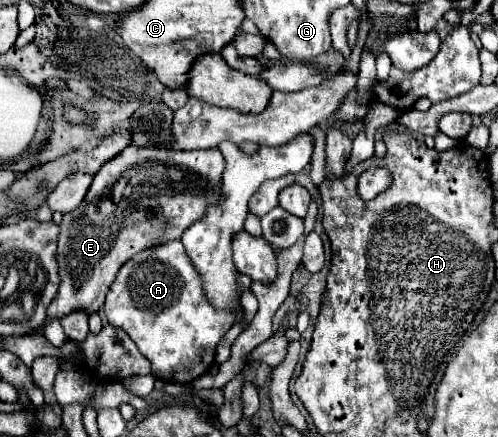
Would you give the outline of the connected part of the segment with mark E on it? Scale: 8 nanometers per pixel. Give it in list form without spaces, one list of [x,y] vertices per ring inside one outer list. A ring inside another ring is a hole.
[[[127,146],[121,154],[111,158],[101,166],[95,174],[93,184],[83,198],[83,202],[63,216],[61,232],[59,232],[59,274],[61,286],[57,298],[47,308],[47,320],[61,320],[71,312],[99,312],[105,296],[109,292],[111,282],[115,280],[119,268],[133,258],[137,252],[151,248],[155,244],[163,244],[169,240],[181,238],[185,228],[189,228],[195,220],[199,220],[207,206],[215,204],[221,194],[221,174],[225,168],[225,160],[217,148],[211,150],[189,150],[189,152],[175,152],[163,148],[137,148]],[[147,208],[157,214],[157,218],[145,220]]]

